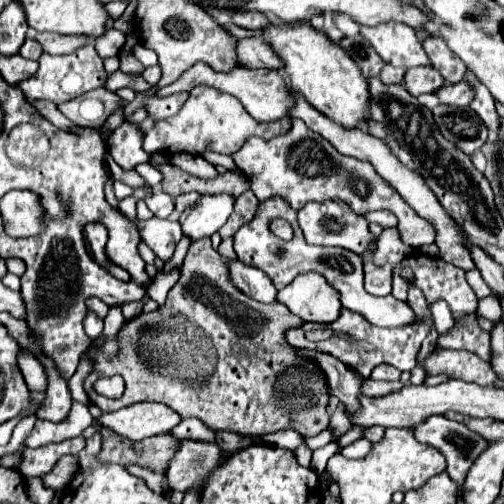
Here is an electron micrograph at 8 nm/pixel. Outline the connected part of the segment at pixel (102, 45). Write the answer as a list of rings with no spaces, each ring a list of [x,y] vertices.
[[[109,27],[101,37],[95,39],[95,49],[97,53],[105,59],[105,57],[115,57],[119,53],[119,49],[123,47],[126,41],[126,34]]]

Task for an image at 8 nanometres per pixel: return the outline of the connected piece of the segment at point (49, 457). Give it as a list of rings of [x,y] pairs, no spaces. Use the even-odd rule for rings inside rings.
[[[75,437],[75,439],[67,439],[63,443],[49,443],[47,447],[25,447],[21,463],[19,463],[19,473],[25,477],[39,477],[47,471],[51,471],[51,467],[57,463],[57,459],[61,455],[77,455],[81,449],[85,447],[85,439],[83,437]]]

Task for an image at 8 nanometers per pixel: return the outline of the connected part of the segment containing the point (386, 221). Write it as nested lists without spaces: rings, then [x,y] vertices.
[[[371,211],[371,213],[365,215],[365,219],[367,219],[369,223],[381,225],[383,229],[391,229],[391,227],[397,225],[397,217],[395,217],[391,211]]]

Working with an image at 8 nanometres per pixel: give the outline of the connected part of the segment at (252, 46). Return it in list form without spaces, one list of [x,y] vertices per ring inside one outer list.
[[[261,35],[237,39],[235,53],[237,53],[241,67],[243,65],[245,67],[267,67],[267,69],[281,69],[283,67],[279,57],[271,51],[271,47],[267,47],[267,43],[263,41]]]

